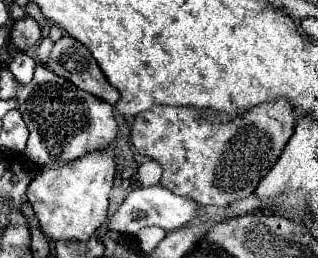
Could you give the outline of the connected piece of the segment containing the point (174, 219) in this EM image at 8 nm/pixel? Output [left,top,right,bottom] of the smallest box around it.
[118,184,200,234]

